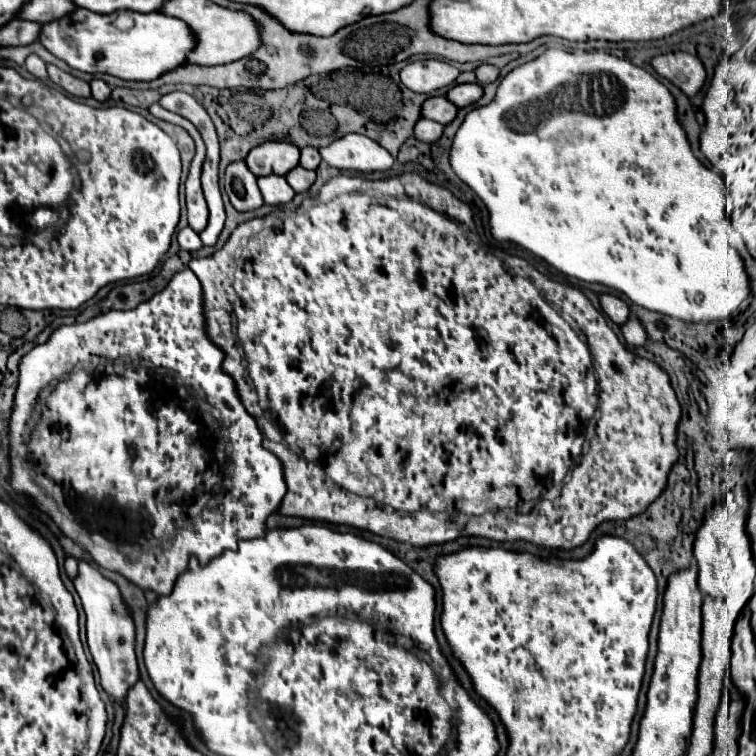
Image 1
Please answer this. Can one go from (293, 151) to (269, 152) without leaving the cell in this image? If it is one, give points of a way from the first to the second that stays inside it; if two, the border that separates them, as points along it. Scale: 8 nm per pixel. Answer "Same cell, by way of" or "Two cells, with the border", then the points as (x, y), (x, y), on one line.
Same cell, by way of (281, 148)

